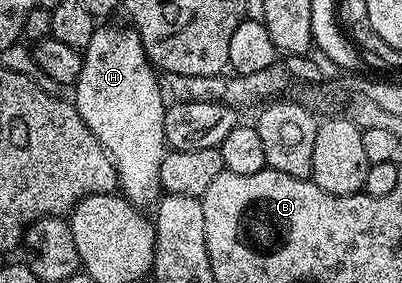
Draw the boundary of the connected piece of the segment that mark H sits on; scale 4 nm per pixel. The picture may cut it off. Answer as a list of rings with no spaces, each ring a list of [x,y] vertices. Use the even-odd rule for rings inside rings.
[[[102,24],[95,29],[92,40],[86,46],[82,55],[82,71],[78,77],[76,85],[73,87],[72,101],[76,109],[80,112],[80,116],[84,120],[84,124],[88,124],[88,128],[96,136],[96,140],[100,140],[100,144],[110,154],[111,160],[114,162],[114,167],[118,169],[118,184],[121,193],[128,199],[133,206],[139,208],[147,208],[146,206],[153,207],[159,201],[160,195],[163,193],[162,185],[160,184],[160,164],[164,160],[164,156],[168,153],[166,145],[166,137],[164,136],[164,116],[166,115],[167,103],[162,102],[164,99],[164,90],[160,85],[159,75],[156,73],[155,67],[152,65],[149,58],[146,57],[146,49],[142,46],[142,41],[138,35],[137,30],[126,26],[106,26],[110,24]]]

